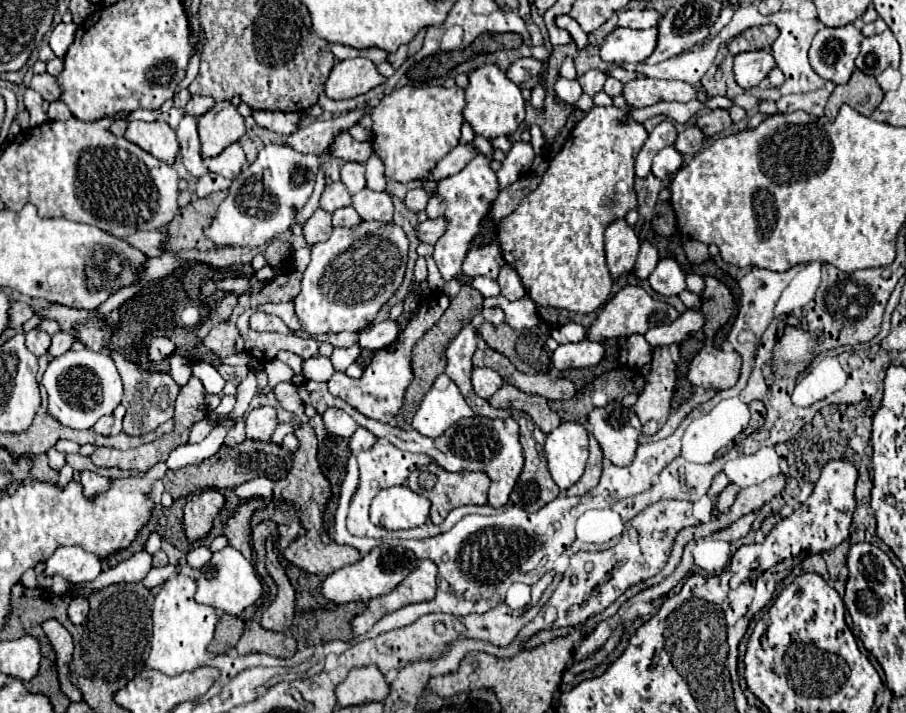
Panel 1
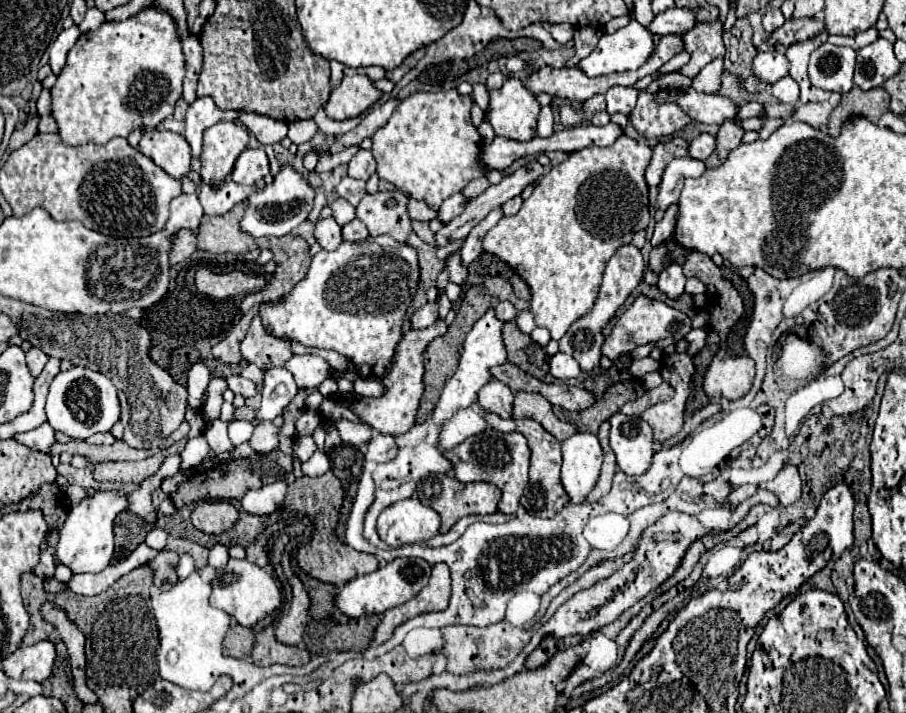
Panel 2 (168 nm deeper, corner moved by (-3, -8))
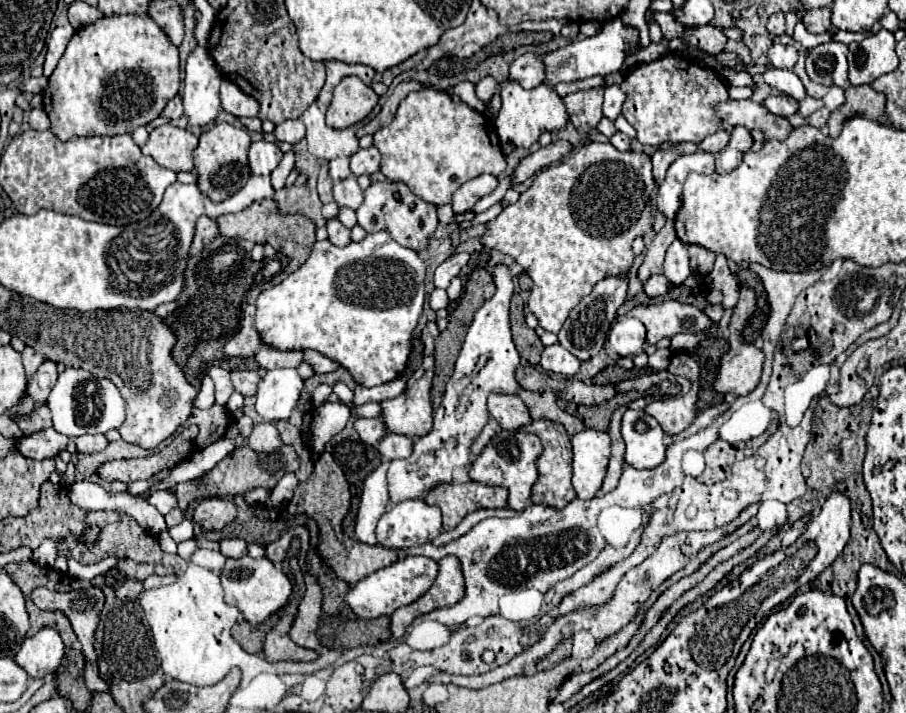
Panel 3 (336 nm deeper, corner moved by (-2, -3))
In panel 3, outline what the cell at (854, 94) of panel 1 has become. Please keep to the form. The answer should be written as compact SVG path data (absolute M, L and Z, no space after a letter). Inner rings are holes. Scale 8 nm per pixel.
M850 85L846 89L844 105L840 105L836 111L832 111L832 115L828 119L830 137L838 137L844 121L854 115L862 115L866 119L878 121L884 115L884 105L886 105L884 93L872 89L870 85L858 85L858 87Z

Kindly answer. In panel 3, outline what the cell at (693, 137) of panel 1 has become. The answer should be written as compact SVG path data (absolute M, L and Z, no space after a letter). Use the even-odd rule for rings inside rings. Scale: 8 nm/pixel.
M716 131L716 133L708 135L704 141L700 141L698 149L708 151L708 153L718 153L718 151L722 151L726 147L728 139L730 139L730 135L726 131Z

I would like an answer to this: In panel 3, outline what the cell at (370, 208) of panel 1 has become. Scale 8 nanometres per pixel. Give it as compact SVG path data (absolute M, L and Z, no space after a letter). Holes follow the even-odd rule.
M384 181L384 183L372 183L364 191L364 201L356 211L358 215L358 225L366 233L376 233L376 231L388 231L394 241L398 241L404 247L410 247L414 251L420 251L426 247L428 237L434 233L438 225L436 217L436 207L422 201L416 197L404 183L394 183L394 181Z

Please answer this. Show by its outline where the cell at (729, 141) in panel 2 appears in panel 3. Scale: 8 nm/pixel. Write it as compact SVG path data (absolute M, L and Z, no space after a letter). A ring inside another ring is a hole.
M734 127L734 131L730 133L730 141L726 145L726 151L738 151L744 153L752 147L752 137L750 131L746 127Z

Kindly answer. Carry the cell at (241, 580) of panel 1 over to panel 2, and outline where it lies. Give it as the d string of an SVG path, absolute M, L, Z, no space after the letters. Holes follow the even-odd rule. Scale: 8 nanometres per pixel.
M231 558L225 568L217 570L211 584L213 584L211 606L225 610L245 628L253 628L259 620L263 620L267 614L271 614L281 604L281 590L277 586L277 580L267 570L263 570L257 564L251 564L249 560Z

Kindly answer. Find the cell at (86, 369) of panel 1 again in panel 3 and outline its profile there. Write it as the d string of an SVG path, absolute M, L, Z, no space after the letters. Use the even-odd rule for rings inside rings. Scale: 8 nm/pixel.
M66 367L66 371L60 373L58 383L50 391L46 405L52 413L54 429L68 437L80 437L86 433L106 433L110 429L118 429L124 423L124 399L116 385L84 369Z

